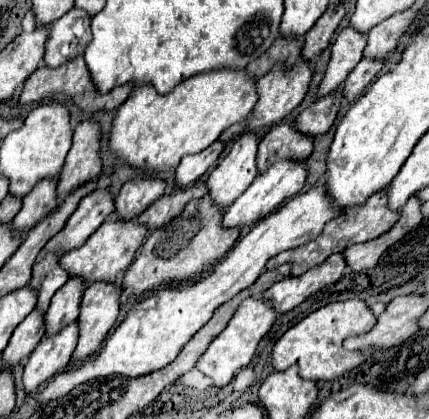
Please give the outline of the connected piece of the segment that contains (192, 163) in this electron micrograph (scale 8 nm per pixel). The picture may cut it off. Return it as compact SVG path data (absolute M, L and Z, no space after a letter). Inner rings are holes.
M216 140L204 152L198 152L198 154L192 154L192 156L184 156L184 160L180 160L180 164L176 168L178 186L184 188L184 186L194 184L198 178L202 178L216 164L216 160L220 158L224 148L226 148L226 144Z

